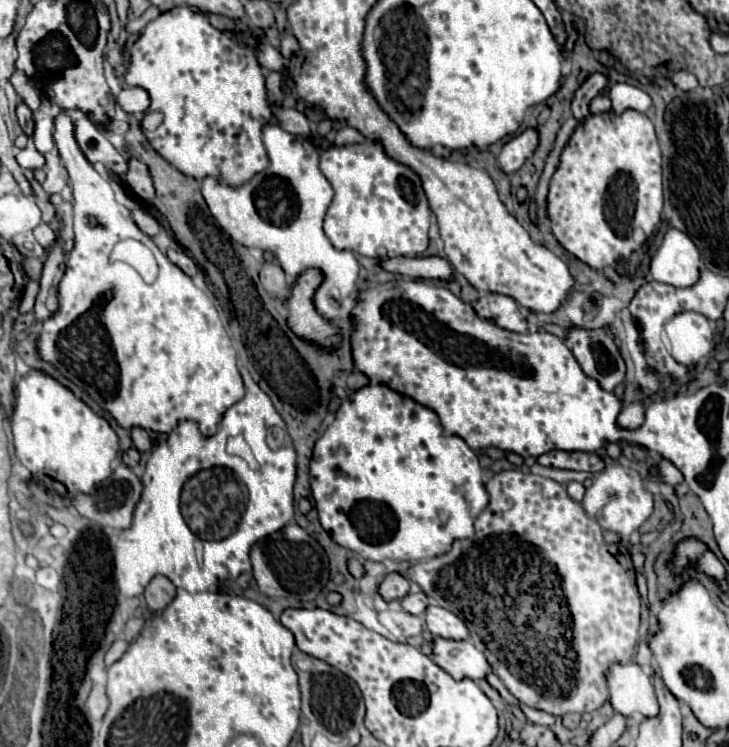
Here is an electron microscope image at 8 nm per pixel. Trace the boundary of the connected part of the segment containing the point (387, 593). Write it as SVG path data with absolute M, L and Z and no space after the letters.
M389 572L381 584L379 584L379 594L385 602L391 602L391 600L401 600L409 594L409 588L411 588L411 582L401 576L399 572Z

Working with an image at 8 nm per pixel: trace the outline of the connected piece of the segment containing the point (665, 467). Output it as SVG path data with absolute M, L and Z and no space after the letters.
M661 460L661 464L659 464L659 478L657 480L665 480L665 482L677 486L677 484L683 484L683 474L671 462Z

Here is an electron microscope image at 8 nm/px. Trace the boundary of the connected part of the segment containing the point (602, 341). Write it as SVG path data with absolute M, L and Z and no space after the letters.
M573 328L569 332L573 354L589 378L595 378L603 390L615 390L625 378L625 362L613 340L601 330Z

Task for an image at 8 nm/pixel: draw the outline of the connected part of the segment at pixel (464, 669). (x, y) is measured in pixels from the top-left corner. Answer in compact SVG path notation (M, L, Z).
M435 638L433 646L433 660L447 670L455 680L471 678L471 680L483 680L491 666L483 652L479 652L469 640L463 642L451 642L443 638Z

